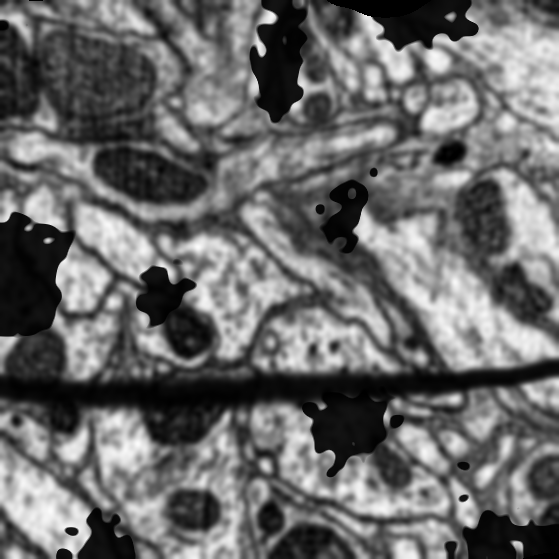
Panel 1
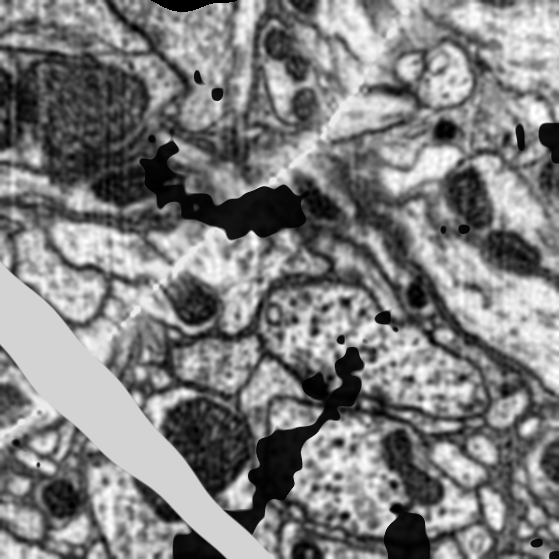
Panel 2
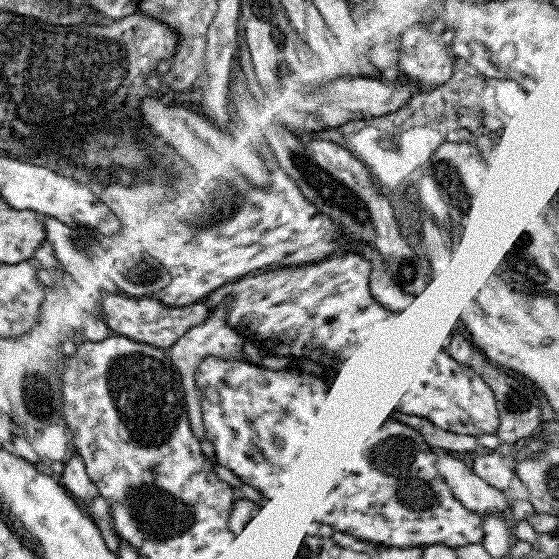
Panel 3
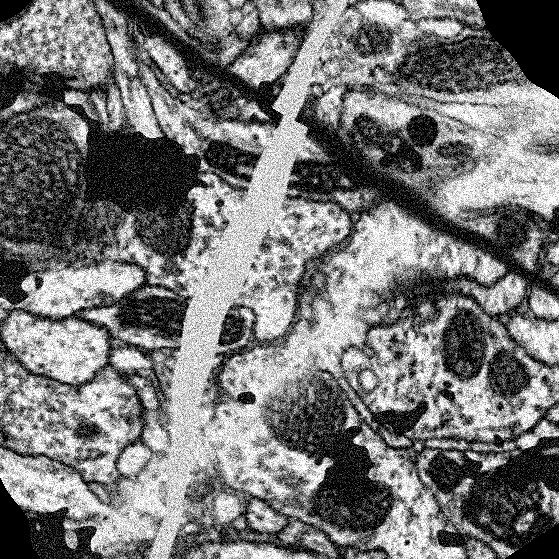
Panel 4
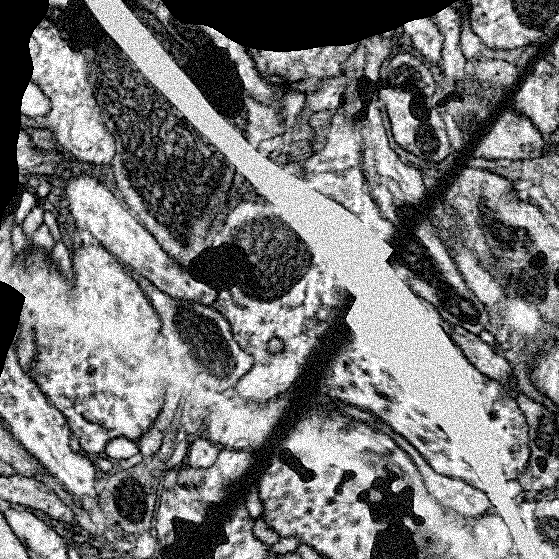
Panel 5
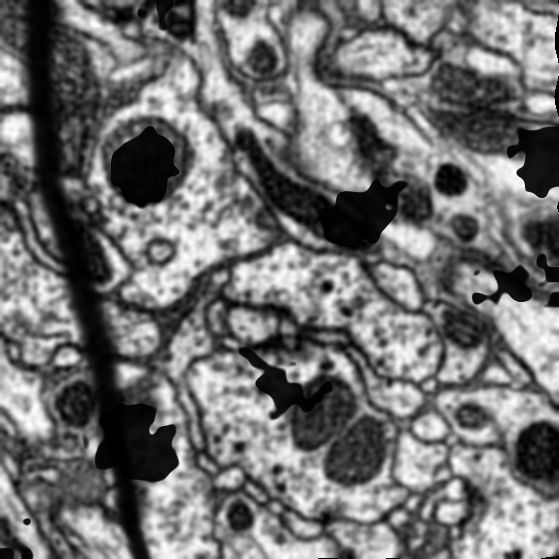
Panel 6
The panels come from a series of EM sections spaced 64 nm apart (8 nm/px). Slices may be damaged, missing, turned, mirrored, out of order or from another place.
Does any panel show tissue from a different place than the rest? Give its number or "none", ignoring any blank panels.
none

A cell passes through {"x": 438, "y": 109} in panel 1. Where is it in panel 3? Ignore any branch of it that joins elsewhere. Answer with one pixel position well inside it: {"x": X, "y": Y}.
{"x": 430, "y": 65}

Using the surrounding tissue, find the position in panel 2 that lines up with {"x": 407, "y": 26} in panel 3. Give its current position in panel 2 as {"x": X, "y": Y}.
{"x": 437, "y": 33}

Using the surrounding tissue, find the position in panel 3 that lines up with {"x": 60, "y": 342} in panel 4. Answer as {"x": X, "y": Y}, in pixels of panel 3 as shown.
{"x": 8, "y": 222}

